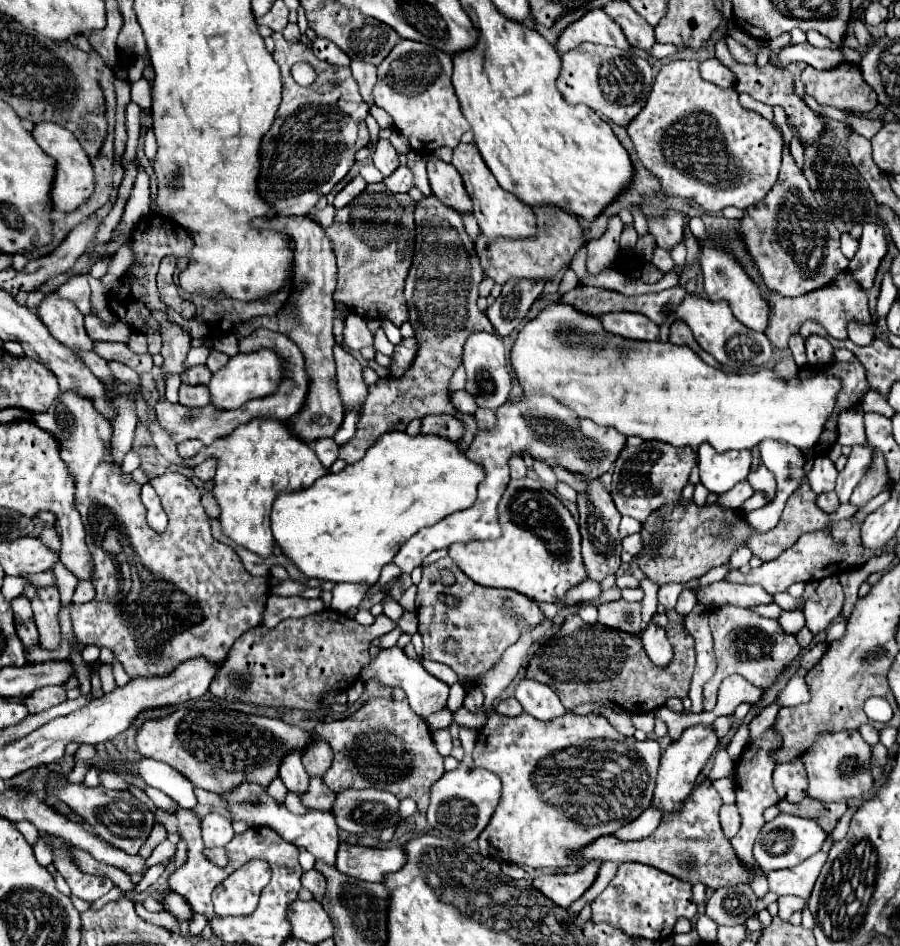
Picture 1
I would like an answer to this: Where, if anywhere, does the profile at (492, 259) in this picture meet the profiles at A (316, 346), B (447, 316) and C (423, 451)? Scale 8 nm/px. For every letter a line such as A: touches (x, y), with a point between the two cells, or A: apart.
A: apart
B: touches (479, 259)
C: apart

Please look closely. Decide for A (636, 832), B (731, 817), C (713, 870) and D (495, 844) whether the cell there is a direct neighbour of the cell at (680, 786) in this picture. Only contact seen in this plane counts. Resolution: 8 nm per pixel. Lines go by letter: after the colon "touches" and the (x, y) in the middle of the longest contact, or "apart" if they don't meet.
A: touches (657, 808)
B: apart
C: touches (681, 805)
D: touches (656, 778)

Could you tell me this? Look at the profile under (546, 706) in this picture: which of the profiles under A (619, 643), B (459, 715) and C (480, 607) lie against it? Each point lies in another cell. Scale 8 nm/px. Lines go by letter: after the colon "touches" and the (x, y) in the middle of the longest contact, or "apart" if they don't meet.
A: touches (551, 688)
B: apart
C: apart

